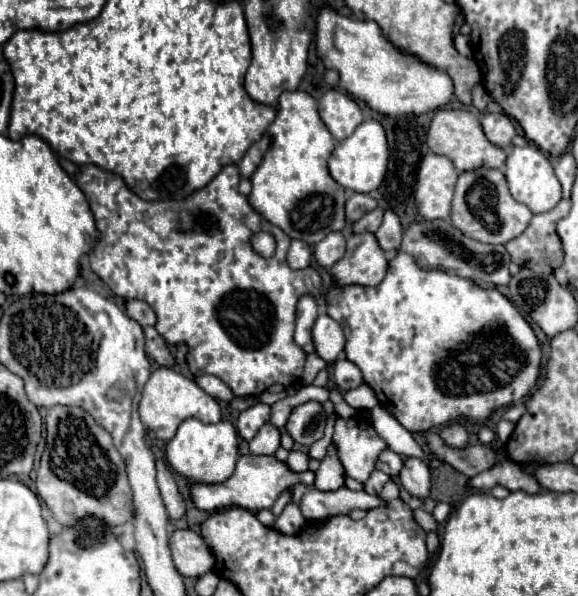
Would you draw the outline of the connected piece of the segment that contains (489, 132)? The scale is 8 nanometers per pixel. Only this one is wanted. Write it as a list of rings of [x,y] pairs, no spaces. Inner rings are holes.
[[[483,114],[481,118],[481,126],[485,136],[499,148],[507,148],[513,140],[513,136],[517,134],[509,116],[507,114]]]

